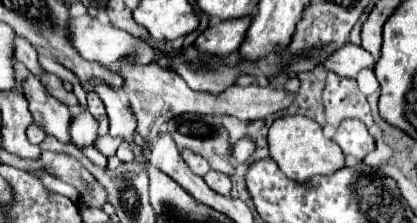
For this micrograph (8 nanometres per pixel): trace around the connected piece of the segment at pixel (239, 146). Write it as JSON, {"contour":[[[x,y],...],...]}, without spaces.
{"contour":[[[245,137],[245,139],[237,141],[237,143],[233,145],[233,163],[239,165],[239,163],[249,161],[251,155],[253,155],[253,151],[255,151],[255,143],[253,143],[251,137]]]}

